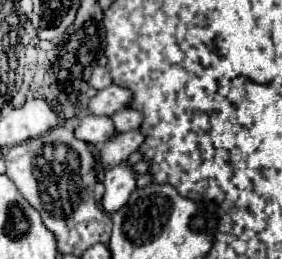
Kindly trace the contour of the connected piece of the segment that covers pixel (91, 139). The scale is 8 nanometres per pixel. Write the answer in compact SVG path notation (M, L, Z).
M86 115L86 119L80 119L80 125L76 127L74 133L80 141L90 145L104 145L114 135L118 135L110 117L96 117L96 115Z

